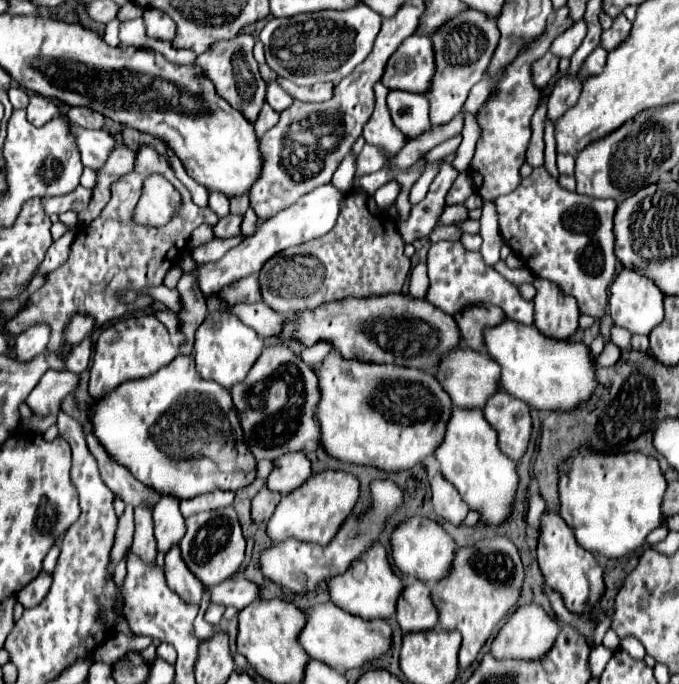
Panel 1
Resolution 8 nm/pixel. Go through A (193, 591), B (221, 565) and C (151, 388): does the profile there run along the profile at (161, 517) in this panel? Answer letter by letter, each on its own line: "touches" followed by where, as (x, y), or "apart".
A: touches (171, 548)
B: touches (184, 532)
C: touches (172, 496)

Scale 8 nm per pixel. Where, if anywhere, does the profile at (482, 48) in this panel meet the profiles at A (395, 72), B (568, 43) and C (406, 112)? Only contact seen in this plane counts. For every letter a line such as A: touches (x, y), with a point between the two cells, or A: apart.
A: touches (434, 63)
B: apart
C: touches (428, 109)

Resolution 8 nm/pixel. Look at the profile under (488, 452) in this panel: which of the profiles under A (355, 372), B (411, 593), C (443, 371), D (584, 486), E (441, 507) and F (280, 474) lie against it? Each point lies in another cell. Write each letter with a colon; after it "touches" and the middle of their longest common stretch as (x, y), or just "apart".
A: touches (443, 430)
B: apart
C: touches (466, 407)
D: apart
E: touches (456, 490)
F: apart

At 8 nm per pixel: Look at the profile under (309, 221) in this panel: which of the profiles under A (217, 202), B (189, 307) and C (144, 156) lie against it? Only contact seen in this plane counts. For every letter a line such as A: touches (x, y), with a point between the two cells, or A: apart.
A: apart
B: touches (196, 283)
C: touches (179, 255)

